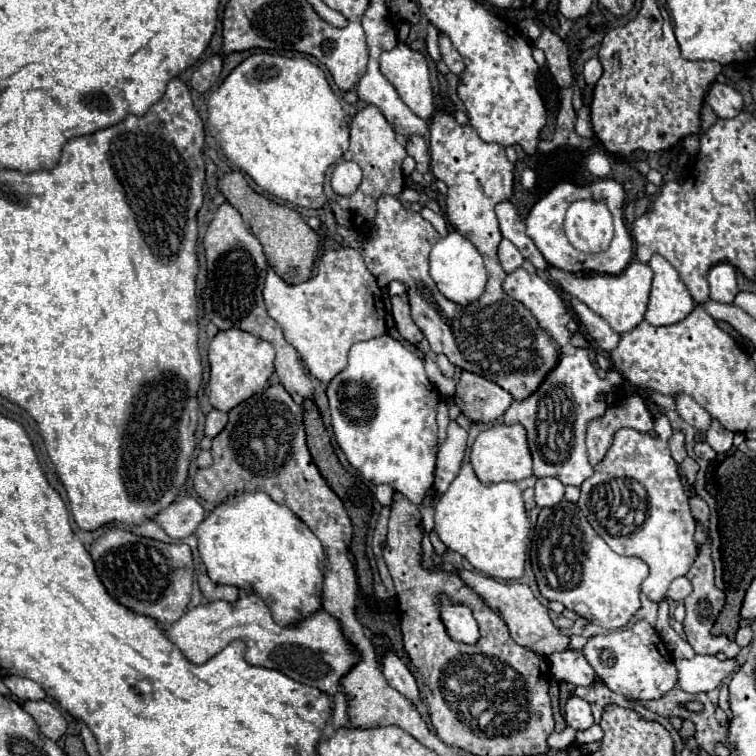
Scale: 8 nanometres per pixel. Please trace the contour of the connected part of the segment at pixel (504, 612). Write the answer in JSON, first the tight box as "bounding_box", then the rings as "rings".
{"bounding_box":[456,570,568,656],"rings":[[[456,570],[456,574],[460,576],[460,580],[472,588],[488,608],[496,610],[496,614],[500,614],[500,618],[504,620],[504,624],[508,626],[510,630],[510,636],[514,642],[542,654],[542,656],[550,656],[552,652],[562,652],[562,650],[568,650],[568,636],[564,636],[550,620],[548,616],[548,608],[542,606],[536,596],[532,594],[532,590],[524,584],[502,584],[502,582],[496,582],[494,578],[490,576],[482,576],[478,572],[472,572],[472,570]]]}

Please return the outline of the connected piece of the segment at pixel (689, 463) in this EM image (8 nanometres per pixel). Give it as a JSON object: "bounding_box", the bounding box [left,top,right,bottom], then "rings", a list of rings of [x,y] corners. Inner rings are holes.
{"bounding_box":[678,458,698,484],"rings":[[[686,458],[686,460],[678,466],[678,470],[686,474],[686,478],[688,478],[690,484],[694,484],[694,478],[696,478],[696,472],[698,472],[698,464],[696,464],[692,458]]]}

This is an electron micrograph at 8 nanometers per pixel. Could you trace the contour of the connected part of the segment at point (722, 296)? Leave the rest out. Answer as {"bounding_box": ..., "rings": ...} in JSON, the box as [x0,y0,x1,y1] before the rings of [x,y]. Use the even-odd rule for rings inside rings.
{"bounding_box":[708,262,738,304],"rings":[[[728,262],[712,266],[712,270],[708,272],[708,284],[710,284],[710,298],[716,302],[730,304],[738,294],[736,270]]]}

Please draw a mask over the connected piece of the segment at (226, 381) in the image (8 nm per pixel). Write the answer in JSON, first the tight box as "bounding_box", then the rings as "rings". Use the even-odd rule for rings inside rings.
{"bounding_box":[205,330,274,412],"rings":[[[220,330],[210,346],[208,346],[208,360],[210,360],[210,382],[205,393],[210,404],[216,410],[230,412],[240,402],[248,400],[250,396],[262,392],[268,386],[268,378],[274,372],[274,348],[270,342],[244,332],[244,330]]]}

